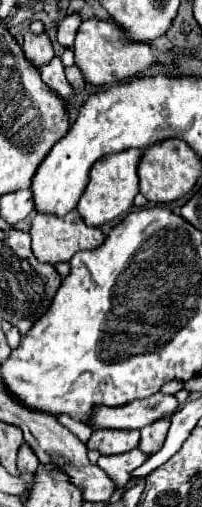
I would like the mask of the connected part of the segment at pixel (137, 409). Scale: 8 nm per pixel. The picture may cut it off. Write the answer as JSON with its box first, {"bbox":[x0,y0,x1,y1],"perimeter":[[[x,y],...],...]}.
{"bbox":[92,394,178,430],"perimeter":[[[152,394],[142,400],[132,400],[124,406],[108,408],[108,406],[96,406],[92,410],[92,430],[104,430],[104,428],[118,428],[118,430],[138,430],[146,424],[152,424],[154,420],[174,414],[178,410],[178,400],[174,396],[166,394]]]}

